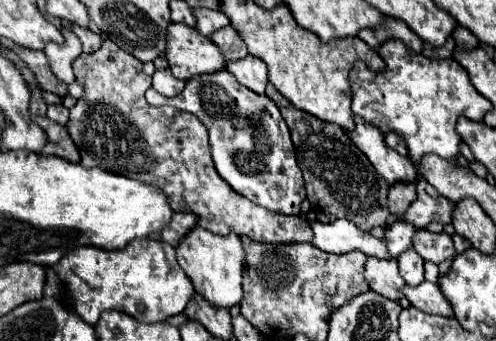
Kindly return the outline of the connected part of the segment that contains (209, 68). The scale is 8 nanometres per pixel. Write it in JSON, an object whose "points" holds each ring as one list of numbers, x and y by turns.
{"points":[[184,23,168,25,164,57,168,59,172,75,182,81,194,75,214,73,226,65,220,49,216,49,208,37,200,35,194,27]]}

